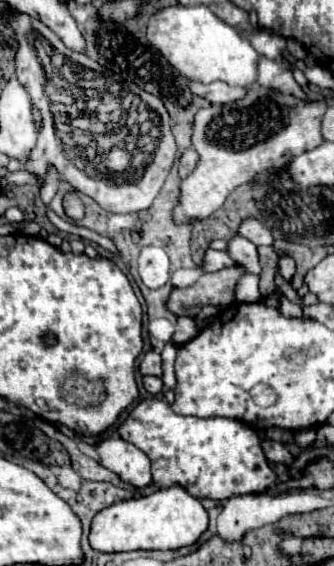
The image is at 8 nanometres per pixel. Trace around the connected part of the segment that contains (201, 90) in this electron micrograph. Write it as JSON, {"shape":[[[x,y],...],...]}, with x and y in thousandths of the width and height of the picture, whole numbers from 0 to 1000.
{"shape":[[[575,143],[569,147],[569,164],[593,168],[593,171],[611,171],[629,182],[689,182],[689,178],[719,175],[737,164],[737,157],[731,154],[695,154],[695,150],[677,150],[665,143],[641,143],[629,150]]]}

